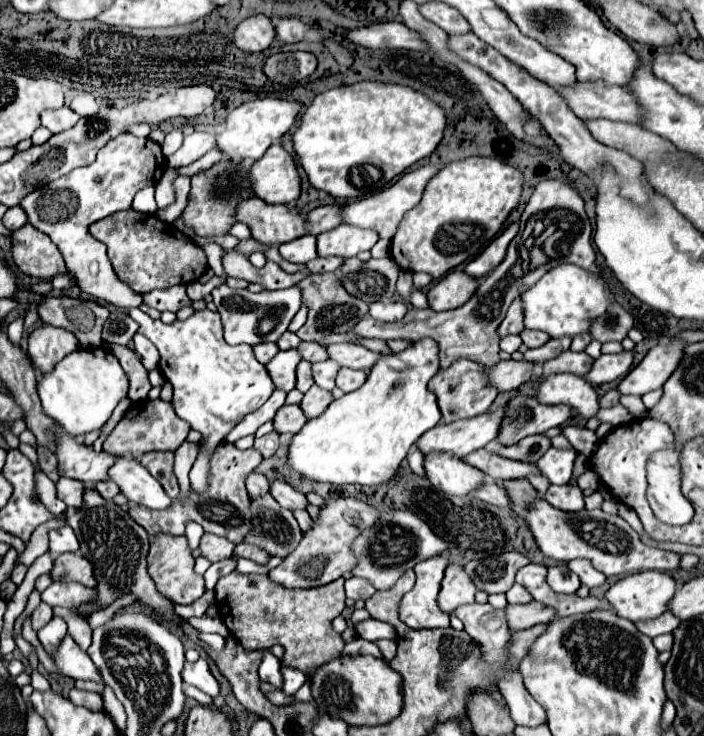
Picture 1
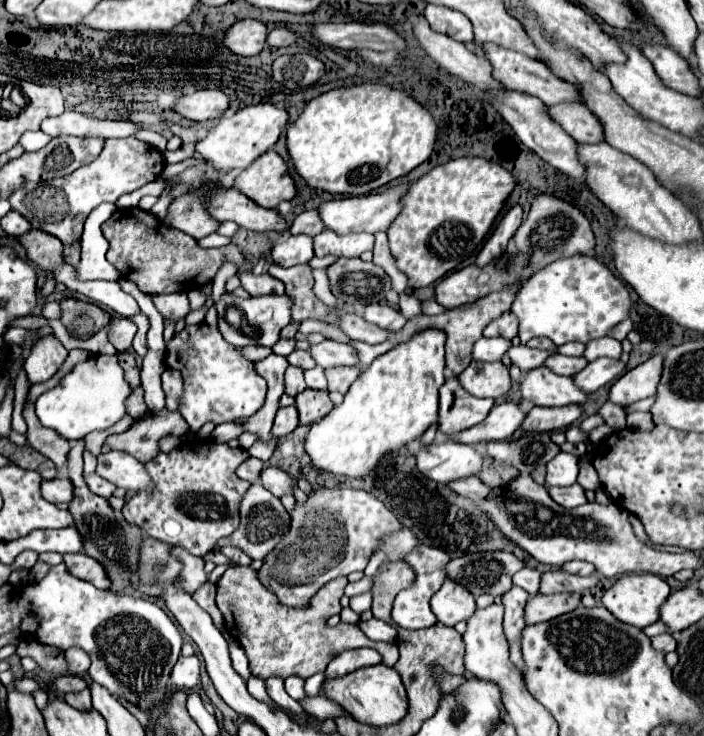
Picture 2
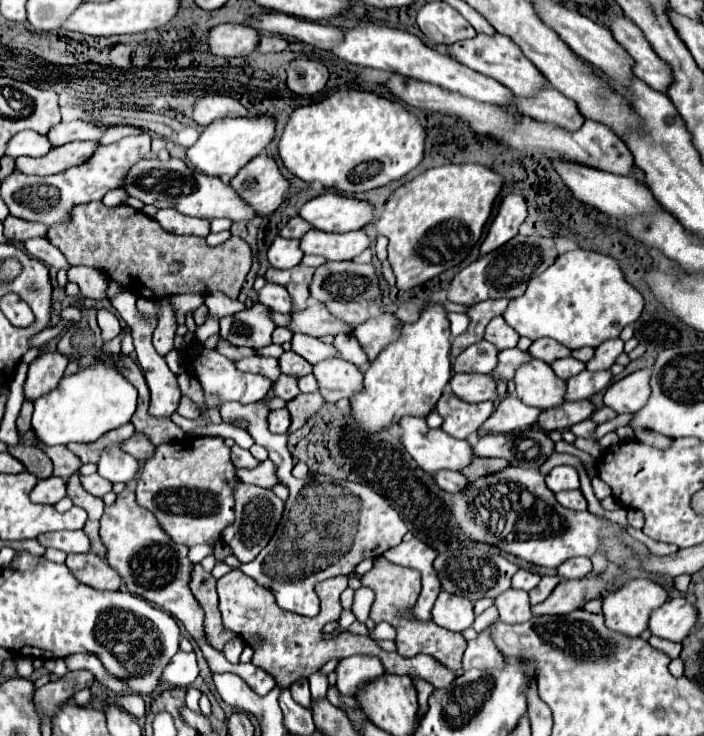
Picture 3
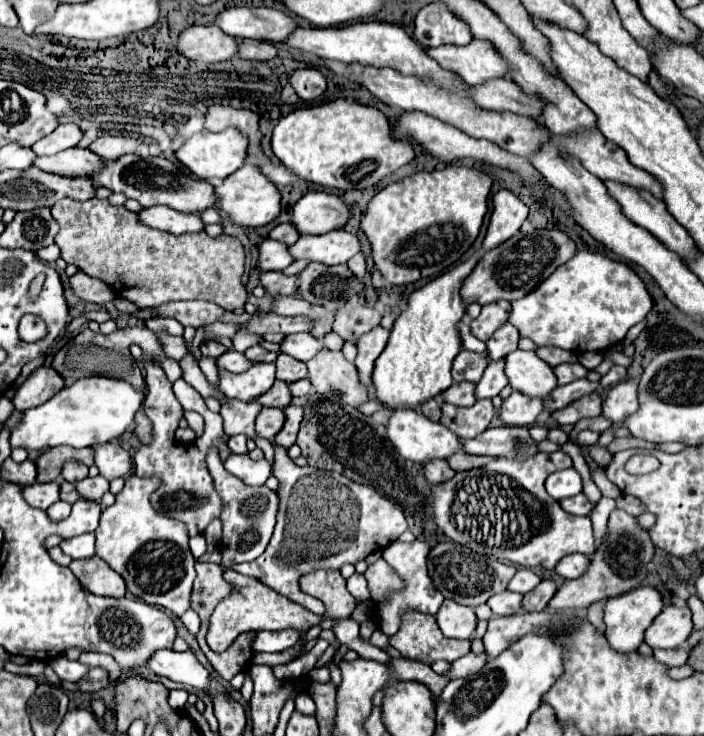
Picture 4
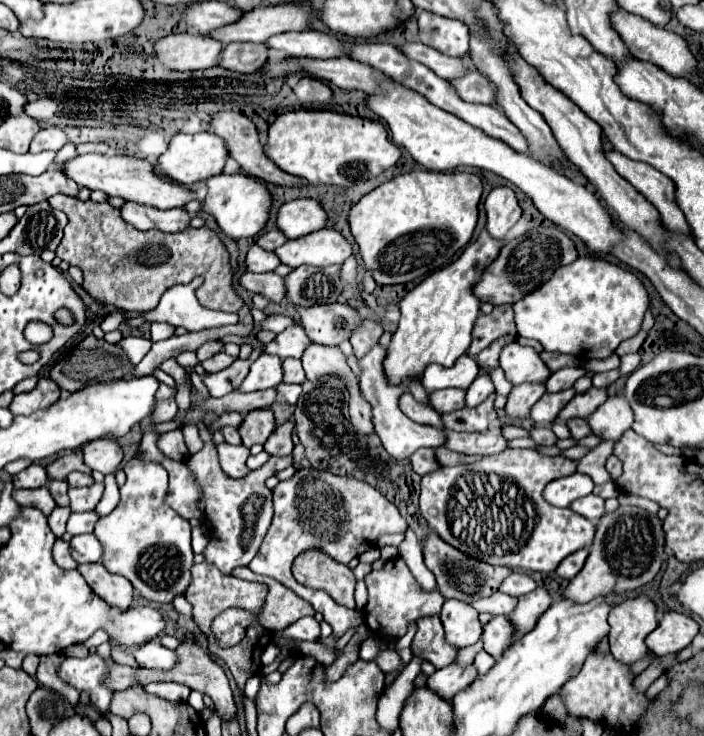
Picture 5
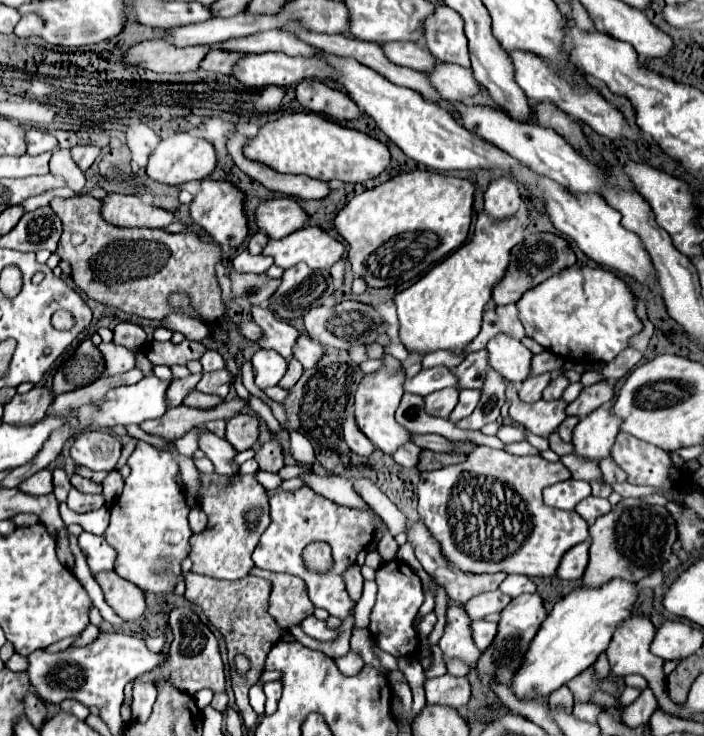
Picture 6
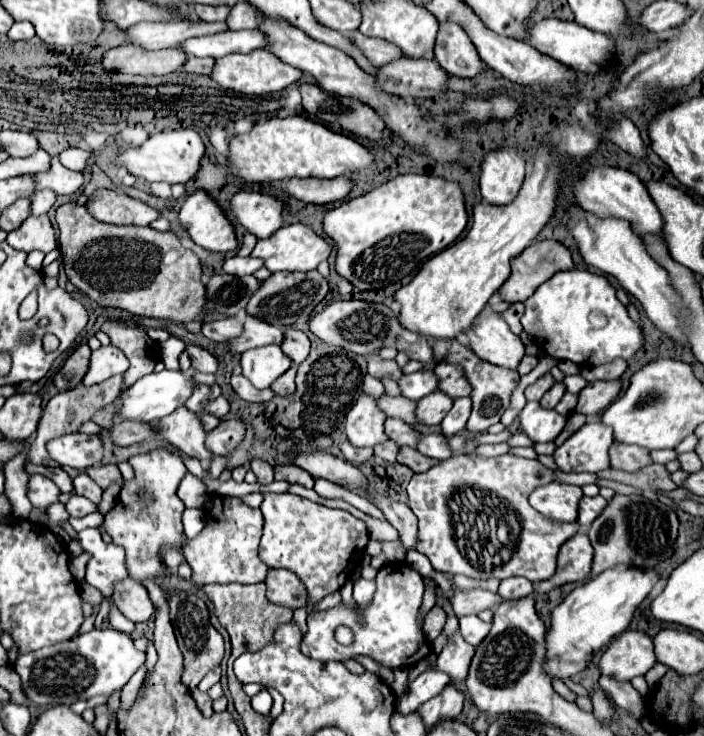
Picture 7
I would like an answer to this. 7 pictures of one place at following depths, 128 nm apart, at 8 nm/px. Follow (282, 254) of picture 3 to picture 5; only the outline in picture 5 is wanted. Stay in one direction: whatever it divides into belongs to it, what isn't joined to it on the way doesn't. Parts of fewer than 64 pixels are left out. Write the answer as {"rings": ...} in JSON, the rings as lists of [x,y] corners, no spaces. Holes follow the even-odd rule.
{"rings":[[[254,244],[246,256],[246,266],[250,272],[272,272],[280,266],[280,258],[274,252],[268,252]]]}

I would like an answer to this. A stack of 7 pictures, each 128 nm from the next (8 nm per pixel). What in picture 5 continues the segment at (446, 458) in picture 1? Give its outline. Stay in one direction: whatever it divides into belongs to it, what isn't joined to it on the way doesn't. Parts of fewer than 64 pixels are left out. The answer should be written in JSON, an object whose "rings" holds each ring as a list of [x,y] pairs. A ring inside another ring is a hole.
{"rings":[[[374,344],[364,358],[358,360],[360,364],[360,390],[364,394],[364,398],[372,404],[372,422],[376,428],[376,434],[382,440],[382,446],[388,450],[390,456],[394,456],[396,460],[404,460],[410,458],[412,452],[416,452],[418,448],[440,448],[446,444],[446,432],[444,428],[436,428],[436,426],[428,426],[428,424],[418,424],[412,422],[406,414],[402,414],[402,410],[398,408],[398,398],[402,394],[402,390],[406,388],[402,386],[390,386],[386,376],[384,376],[384,368],[382,368],[382,360],[386,356],[386,350],[380,344]]]}

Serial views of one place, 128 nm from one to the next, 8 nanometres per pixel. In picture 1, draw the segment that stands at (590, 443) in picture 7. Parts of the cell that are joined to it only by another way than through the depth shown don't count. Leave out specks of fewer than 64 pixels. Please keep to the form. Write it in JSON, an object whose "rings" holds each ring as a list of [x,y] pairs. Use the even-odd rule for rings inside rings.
{"rings":[[[676,336],[670,344],[658,344],[648,350],[644,360],[620,382],[618,390],[622,394],[642,396],[650,390],[662,388],[668,376],[674,372],[676,364],[680,364],[680,356],[684,354],[686,342],[678,340]]]}

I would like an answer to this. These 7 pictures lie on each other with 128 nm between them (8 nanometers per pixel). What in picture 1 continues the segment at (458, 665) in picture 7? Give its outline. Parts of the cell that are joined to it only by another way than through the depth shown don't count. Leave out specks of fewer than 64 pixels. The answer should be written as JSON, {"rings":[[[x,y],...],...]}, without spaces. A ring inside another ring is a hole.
{"rings":[[[448,564],[442,588],[438,594],[438,604],[444,612],[452,614],[462,604],[472,604],[476,594],[476,586],[472,584],[472,578],[464,572],[460,564]]]}

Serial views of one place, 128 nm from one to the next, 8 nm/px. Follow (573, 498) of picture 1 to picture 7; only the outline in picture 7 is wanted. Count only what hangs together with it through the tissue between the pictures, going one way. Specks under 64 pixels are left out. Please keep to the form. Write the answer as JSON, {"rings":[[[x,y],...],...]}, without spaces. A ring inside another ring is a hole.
{"rings":[[[584,496],[580,500],[580,508],[578,508],[578,522],[580,522],[580,526],[590,526],[600,516],[600,512],[606,508],[606,504],[608,502],[602,496],[594,496],[594,498]]]}

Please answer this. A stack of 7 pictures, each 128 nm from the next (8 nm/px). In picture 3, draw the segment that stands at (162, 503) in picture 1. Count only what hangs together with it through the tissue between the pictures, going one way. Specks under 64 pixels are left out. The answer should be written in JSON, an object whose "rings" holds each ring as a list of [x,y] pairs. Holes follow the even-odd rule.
{"rings":[[[114,446],[110,452],[102,452],[100,460],[98,460],[98,474],[106,480],[110,480],[112,484],[116,482],[132,482],[138,474],[138,460],[130,454],[126,454],[124,450],[120,450],[118,446]]]}

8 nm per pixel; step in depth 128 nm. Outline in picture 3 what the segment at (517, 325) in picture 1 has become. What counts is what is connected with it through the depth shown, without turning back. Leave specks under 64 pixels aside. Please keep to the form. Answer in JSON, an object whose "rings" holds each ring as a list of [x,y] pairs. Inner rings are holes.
{"rings":[[[496,316],[496,318],[486,326],[486,334],[484,334],[484,338],[486,338],[488,342],[496,344],[498,350],[514,348],[516,342],[518,342],[518,334],[516,334],[516,330],[510,328],[502,316]]]}

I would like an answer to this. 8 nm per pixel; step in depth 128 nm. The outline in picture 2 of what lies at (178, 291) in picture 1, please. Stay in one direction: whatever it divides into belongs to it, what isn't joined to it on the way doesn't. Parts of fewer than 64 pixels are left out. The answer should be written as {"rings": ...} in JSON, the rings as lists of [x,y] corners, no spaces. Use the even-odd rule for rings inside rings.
{"rings":[[[176,292],[176,294],[160,294],[160,296],[152,296],[154,300],[154,306],[158,308],[158,312],[164,316],[164,318],[170,318],[170,320],[178,320],[178,318],[184,318],[188,312],[190,312],[190,302],[188,302],[188,296],[186,292]]]}

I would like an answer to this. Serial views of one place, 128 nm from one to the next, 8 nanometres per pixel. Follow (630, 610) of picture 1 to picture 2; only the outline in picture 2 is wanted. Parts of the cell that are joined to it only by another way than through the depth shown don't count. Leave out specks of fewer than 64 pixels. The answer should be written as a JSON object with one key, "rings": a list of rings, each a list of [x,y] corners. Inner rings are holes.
{"rings":[[[626,574],[604,592],[602,604],[620,620],[638,628],[646,628],[660,618],[660,606],[670,596],[670,586],[656,574]]]}

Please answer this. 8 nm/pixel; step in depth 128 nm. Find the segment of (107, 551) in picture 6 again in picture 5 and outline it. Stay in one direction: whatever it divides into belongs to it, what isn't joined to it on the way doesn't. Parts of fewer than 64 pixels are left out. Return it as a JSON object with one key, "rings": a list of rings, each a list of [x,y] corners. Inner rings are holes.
{"rings":[[[80,534],[70,540],[70,554],[78,564],[98,562],[102,556],[102,546],[94,534]]]}

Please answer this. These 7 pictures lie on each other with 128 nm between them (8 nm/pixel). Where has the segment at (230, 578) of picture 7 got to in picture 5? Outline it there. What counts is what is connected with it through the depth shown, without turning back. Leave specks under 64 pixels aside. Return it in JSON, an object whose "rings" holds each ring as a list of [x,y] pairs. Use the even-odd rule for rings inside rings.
{"rings":[[[200,422],[196,426],[198,426],[204,446],[198,454],[190,456],[188,464],[202,486],[202,492],[206,498],[206,516],[208,516],[208,520],[212,520],[214,540],[216,540],[216,542],[208,542],[204,556],[206,556],[206,562],[214,564],[222,574],[230,574],[238,566],[248,566],[250,560],[256,556],[256,552],[268,532],[268,526],[272,522],[272,492],[266,488],[264,482],[274,472],[278,472],[286,466],[292,466],[292,456],[286,456],[286,458],[272,456],[262,468],[252,470],[242,480],[234,480],[228,474],[224,474],[224,470],[220,468],[218,456],[216,456],[216,444],[214,444],[212,434],[208,432],[206,424]],[[250,496],[252,496],[252,502],[246,502]]]}

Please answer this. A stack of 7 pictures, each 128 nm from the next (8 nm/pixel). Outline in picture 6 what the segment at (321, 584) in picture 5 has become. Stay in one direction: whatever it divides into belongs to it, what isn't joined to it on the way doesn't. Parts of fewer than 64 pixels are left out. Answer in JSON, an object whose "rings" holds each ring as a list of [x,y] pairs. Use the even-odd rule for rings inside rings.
{"rings":[[[312,542],[304,548],[304,562],[310,572],[324,574],[332,568],[332,554],[328,544],[324,542]],[[352,564],[352,568],[348,568],[348,572],[344,572],[344,584],[346,584],[346,592],[348,592],[350,600],[356,602],[362,594],[362,584],[364,584],[358,564]]]}

